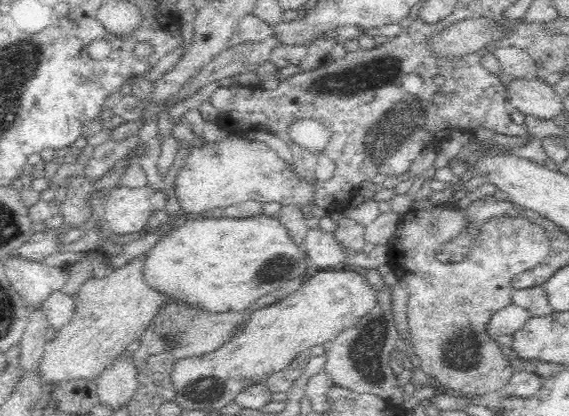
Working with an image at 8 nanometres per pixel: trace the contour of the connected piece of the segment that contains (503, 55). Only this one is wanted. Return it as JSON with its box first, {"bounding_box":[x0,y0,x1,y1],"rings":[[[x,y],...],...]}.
{"bounding_box":[492,46,540,79],"rings":[[[515,46],[499,47],[492,54],[501,64],[505,78],[535,79],[540,77],[536,61],[523,49]]]}

